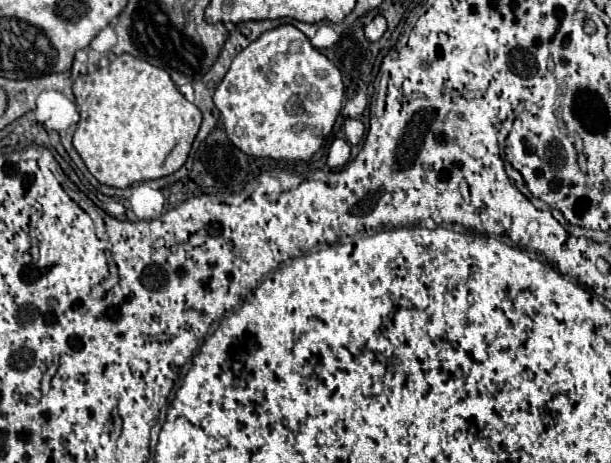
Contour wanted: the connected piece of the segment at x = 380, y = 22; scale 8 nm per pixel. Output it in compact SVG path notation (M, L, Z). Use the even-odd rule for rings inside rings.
M375 16L367 26L365 26L365 36L369 42L375 42L383 36L383 32L387 30L387 20L383 16Z

